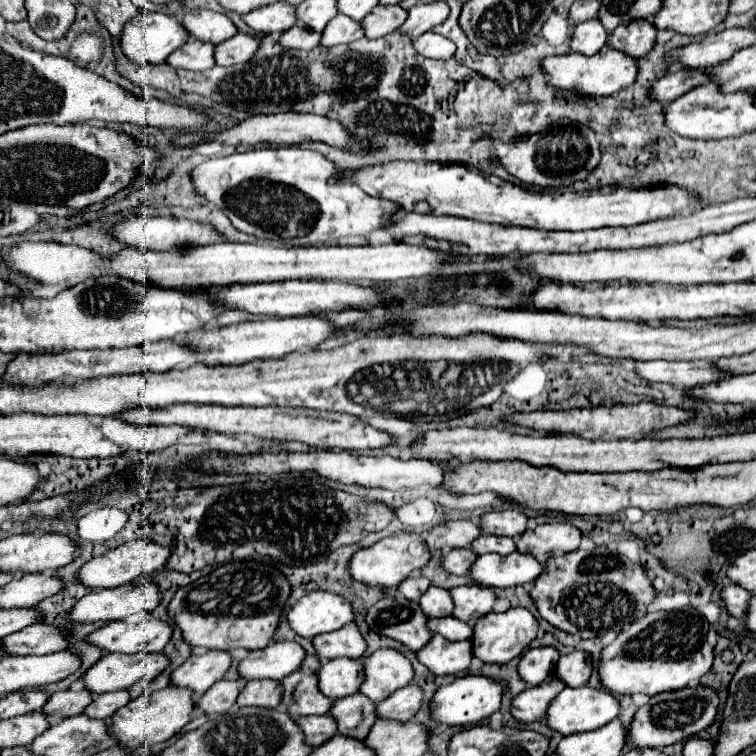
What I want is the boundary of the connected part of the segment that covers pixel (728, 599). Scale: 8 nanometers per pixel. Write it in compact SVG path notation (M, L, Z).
M726 582L722 592L720 592L720 600L724 602L728 614L734 616L734 618L744 618L750 596L752 596L750 592L744 592L744 588L740 588L732 582Z

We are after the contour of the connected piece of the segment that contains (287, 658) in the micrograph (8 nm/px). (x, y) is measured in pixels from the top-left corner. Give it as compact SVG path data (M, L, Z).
M272 642L266 648L248 652L236 670L242 680L282 680L296 672L304 660L304 650L296 642Z

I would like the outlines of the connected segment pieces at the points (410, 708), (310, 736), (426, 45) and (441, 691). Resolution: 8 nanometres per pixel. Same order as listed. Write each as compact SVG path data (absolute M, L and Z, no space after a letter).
M408 684L406 688L400 688L392 696L388 696L388 700L378 702L376 716L384 718L384 720L408 722L418 712L420 700L422 700L420 688L416 688L416 684Z
M296 716L294 722L300 726L304 734L304 742L312 748L320 746L328 736L336 734L336 720L332 716Z
M424 32L412 44L414 44L414 50L420 52L420 56L436 58L436 60L448 60L454 56L454 50L456 50L452 40L436 34L436 32Z
M472 674L456 678L454 682L440 686L434 692L434 696L430 700L430 718L434 722L446 724L446 726L478 724L480 720L498 712L502 692L504 692L504 688L500 688L500 680L488 680L484 676L472 676Z

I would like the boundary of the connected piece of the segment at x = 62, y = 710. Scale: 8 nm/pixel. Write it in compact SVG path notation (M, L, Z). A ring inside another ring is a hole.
M64 690L54 692L48 702L44 704L42 712L50 718L70 718L84 712L84 708L92 702L92 692L88 690Z

